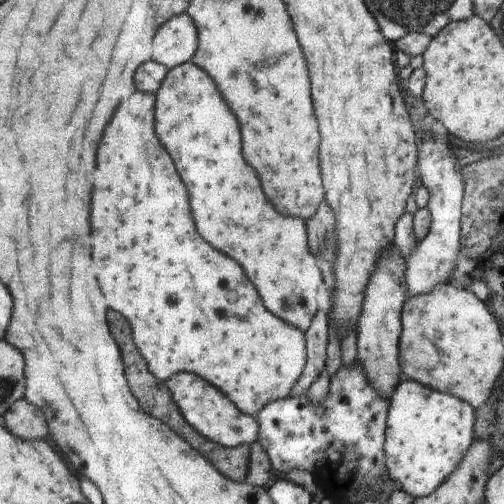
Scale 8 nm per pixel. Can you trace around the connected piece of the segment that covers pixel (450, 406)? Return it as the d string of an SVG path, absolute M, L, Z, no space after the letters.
M403 377L389 400L387 418L386 472L394 490L404 491L415 497L427 497L436 491L455 471L466 450L474 442L474 425L475 410L468 402Z

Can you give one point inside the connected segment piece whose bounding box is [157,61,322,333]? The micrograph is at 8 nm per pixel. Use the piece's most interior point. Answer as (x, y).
(194, 119)

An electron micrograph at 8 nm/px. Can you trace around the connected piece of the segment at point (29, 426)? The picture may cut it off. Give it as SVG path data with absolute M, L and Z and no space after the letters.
M26 397L13 404L3 418L7 427L23 441L48 440L50 436L44 410L34 406Z

